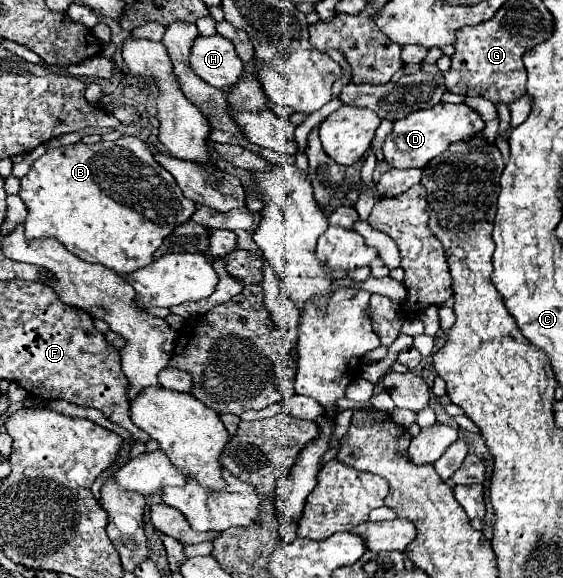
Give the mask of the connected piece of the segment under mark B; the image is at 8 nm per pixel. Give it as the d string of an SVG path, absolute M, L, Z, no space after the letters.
M124 134L114 142L102 140L92 146L78 142L70 146L48 148L44 156L32 162L20 184L18 194L28 208L24 222L24 236L28 240L56 238L74 256L86 262L102 264L118 274L128 274L150 264L152 254L160 248L164 238L170 236L176 226L188 222L196 212L196 204L182 196L182 190L178 188L172 174L164 170L148 146L132 134Z

